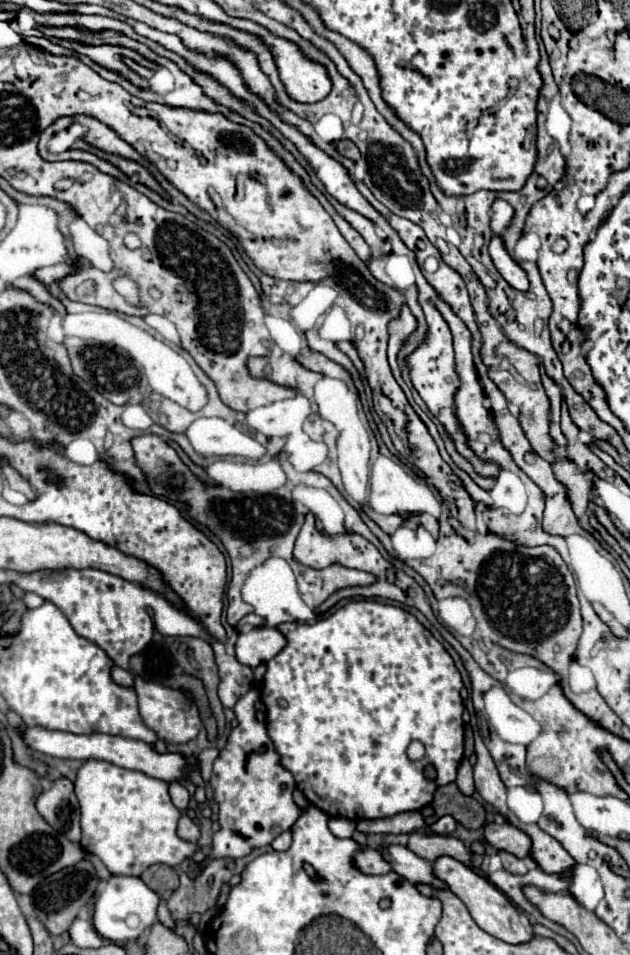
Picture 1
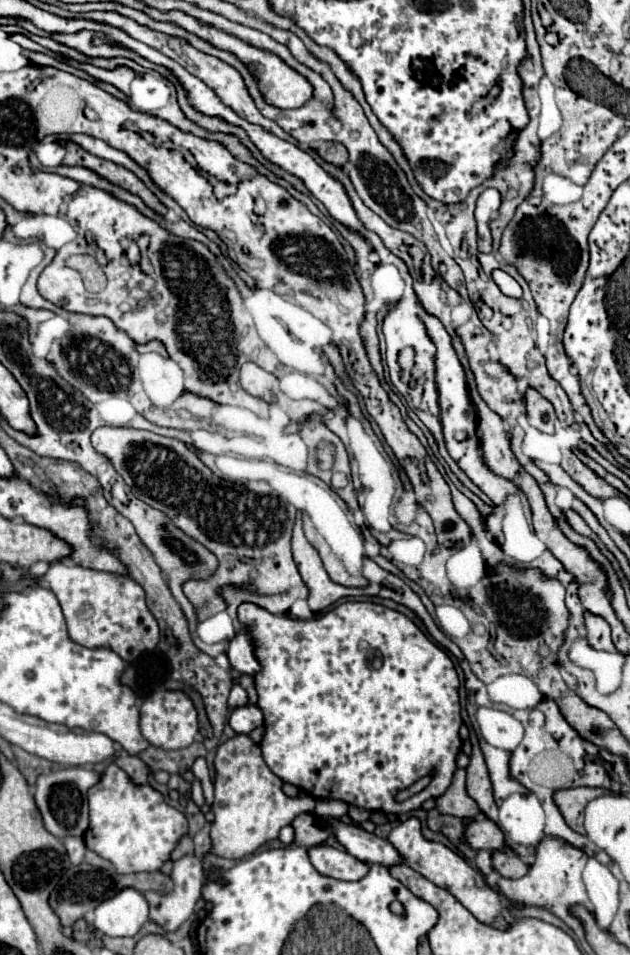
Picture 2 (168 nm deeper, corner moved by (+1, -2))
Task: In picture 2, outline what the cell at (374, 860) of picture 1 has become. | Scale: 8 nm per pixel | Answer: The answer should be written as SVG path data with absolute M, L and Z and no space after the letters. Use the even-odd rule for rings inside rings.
M312 847L308 851L312 865L328 877L334 879L342 879L342 881L360 881L368 871L370 865L364 861L358 861L356 857L352 857L346 851L334 849L334 847Z

